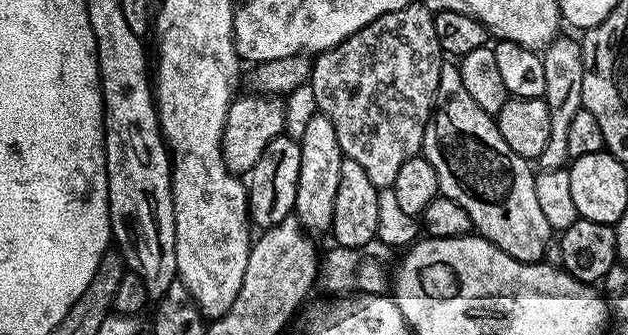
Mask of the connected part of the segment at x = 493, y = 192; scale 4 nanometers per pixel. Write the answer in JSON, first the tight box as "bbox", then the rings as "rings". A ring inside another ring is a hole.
{"bbox":[422,64,554,261],"rings":[[[441,64],[436,103],[424,132],[422,155],[434,167],[434,175],[438,175],[440,193],[465,209],[479,236],[519,261],[545,260],[554,231],[546,223],[534,192],[536,173],[525,158],[510,151],[502,131],[498,131],[495,116],[474,103],[462,84],[459,64]]]}

